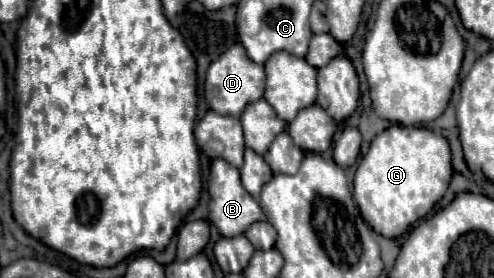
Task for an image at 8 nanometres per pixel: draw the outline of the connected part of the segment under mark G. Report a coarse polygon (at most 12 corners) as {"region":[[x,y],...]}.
{"region":[[391,125],[361,159],[353,199],[397,239],[445,195],[443,135]]}

